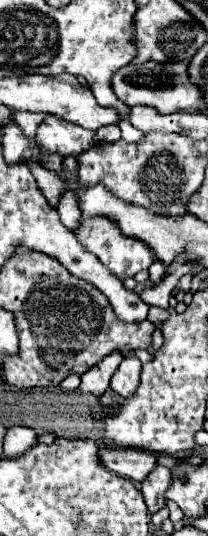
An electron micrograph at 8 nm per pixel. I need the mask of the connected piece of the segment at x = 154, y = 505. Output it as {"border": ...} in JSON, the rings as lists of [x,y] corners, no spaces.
{"border":[[[142,482],[142,494],[144,494],[144,500],[146,500],[150,514],[154,514],[166,506],[166,484]]]}

